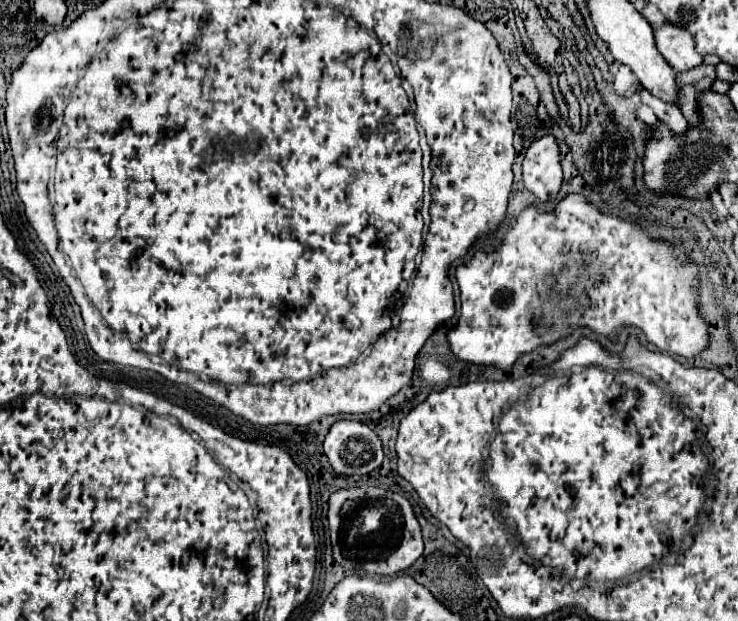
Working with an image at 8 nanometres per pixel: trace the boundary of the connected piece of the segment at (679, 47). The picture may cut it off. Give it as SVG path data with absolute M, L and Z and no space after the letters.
M669 21L655 27L653 31L655 31L655 43L659 53L663 55L663 59L667 59L667 63L675 71L685 71L701 65L703 57L695 53L695 43L691 33L671 25Z

